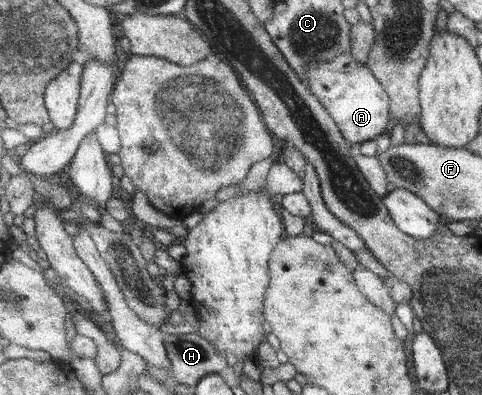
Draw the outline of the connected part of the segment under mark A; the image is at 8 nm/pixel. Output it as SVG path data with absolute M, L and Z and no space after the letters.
M351 51L340 53L324 63L310 63L308 83L349 143L368 142L390 129L391 95L372 70L360 63Z

